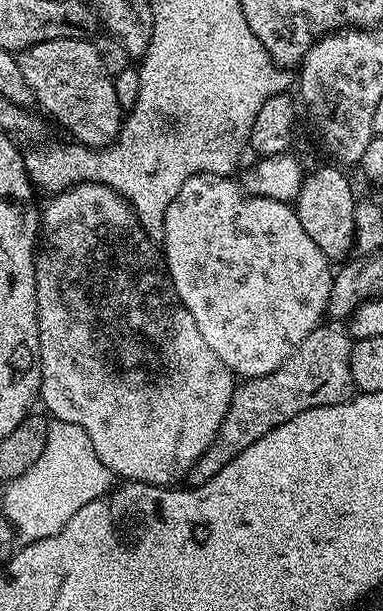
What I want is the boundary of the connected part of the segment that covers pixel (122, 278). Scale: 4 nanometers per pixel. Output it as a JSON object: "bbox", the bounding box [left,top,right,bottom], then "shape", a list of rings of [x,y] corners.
{"bbox":[34,183,236,488],"shape":[[[77,183],[72,189],[57,192],[51,199],[54,200],[47,207],[43,206],[40,211],[40,246],[37,248],[34,256],[36,305],[38,306],[38,364],[40,365],[40,377],[42,378],[40,403],[43,403],[51,411],[51,416],[54,419],[68,421],[68,425],[80,425],[80,429],[84,429],[84,433],[88,433],[88,441],[92,441],[92,449],[96,449],[96,457],[100,457],[102,464],[110,470],[111,476],[118,478],[119,475],[119,480],[129,481],[131,483],[151,483],[157,487],[169,488],[171,485],[177,484],[174,483],[177,479],[185,480],[189,476],[191,469],[196,465],[196,461],[206,452],[208,445],[216,437],[216,433],[228,413],[230,402],[234,396],[236,376],[233,371],[228,369],[228,365],[224,365],[224,361],[220,361],[220,357],[216,357],[216,353],[212,353],[212,349],[208,349],[208,344],[204,341],[204,337],[200,337],[200,329],[196,329],[196,321],[192,321],[192,313],[188,313],[188,309],[180,301],[180,297],[176,292],[174,292],[174,282],[170,280],[170,273],[166,269],[166,261],[159,244],[146,234],[146,231],[136,217],[136,213],[130,208],[130,203],[124,196],[112,189],[108,189],[104,185]]]}

